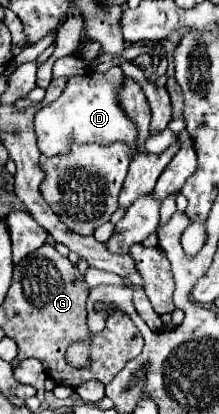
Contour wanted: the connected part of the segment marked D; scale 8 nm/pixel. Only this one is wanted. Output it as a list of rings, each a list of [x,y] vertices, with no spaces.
[[[118,66],[96,72],[88,70],[80,76],[70,76],[68,84],[58,100],[44,106],[34,116],[34,130],[38,136],[38,150],[44,156],[70,156],[72,144],[114,144],[122,142],[130,148],[130,156],[140,154],[136,138],[136,124],[126,116],[118,104],[118,92],[122,90],[124,74]]]

